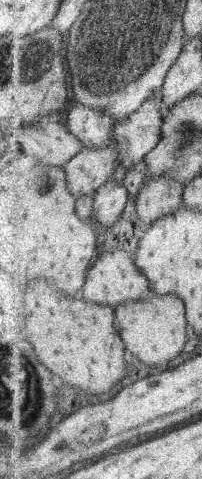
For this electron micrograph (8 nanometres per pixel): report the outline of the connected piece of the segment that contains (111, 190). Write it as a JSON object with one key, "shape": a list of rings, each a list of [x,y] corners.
{"shape":[[[119,177],[114,181],[105,183],[94,194],[94,202],[92,214],[101,222],[111,227],[123,214],[127,200],[129,200],[129,192],[127,188],[119,182]]]}

